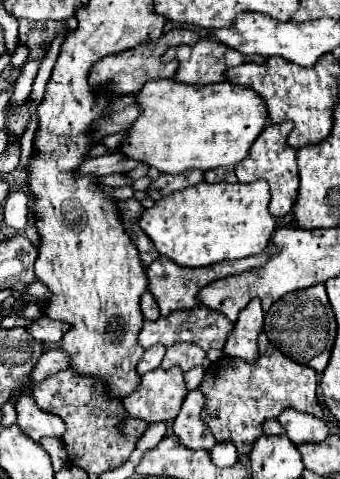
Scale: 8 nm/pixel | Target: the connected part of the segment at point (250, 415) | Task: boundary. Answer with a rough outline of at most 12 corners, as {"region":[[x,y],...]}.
{"region":[[259,335],[259,357],[205,371],[203,421],[239,459],[263,421],[323,417],[315,371]]}

